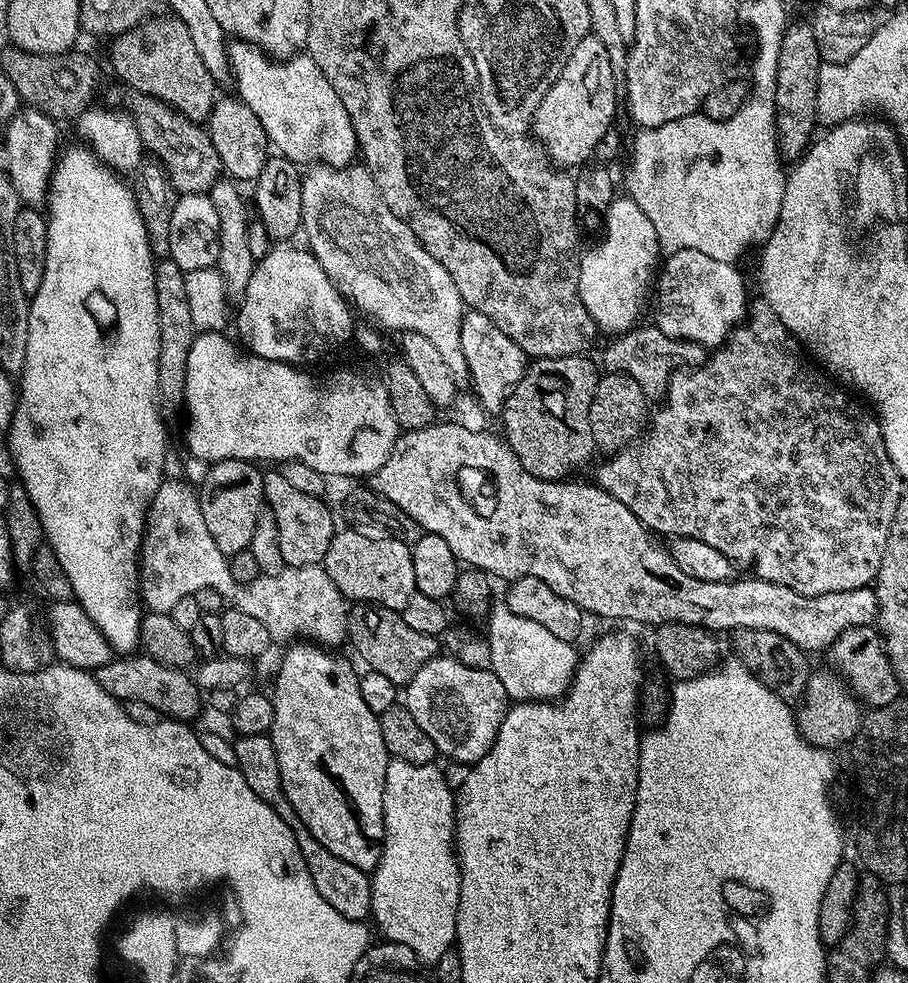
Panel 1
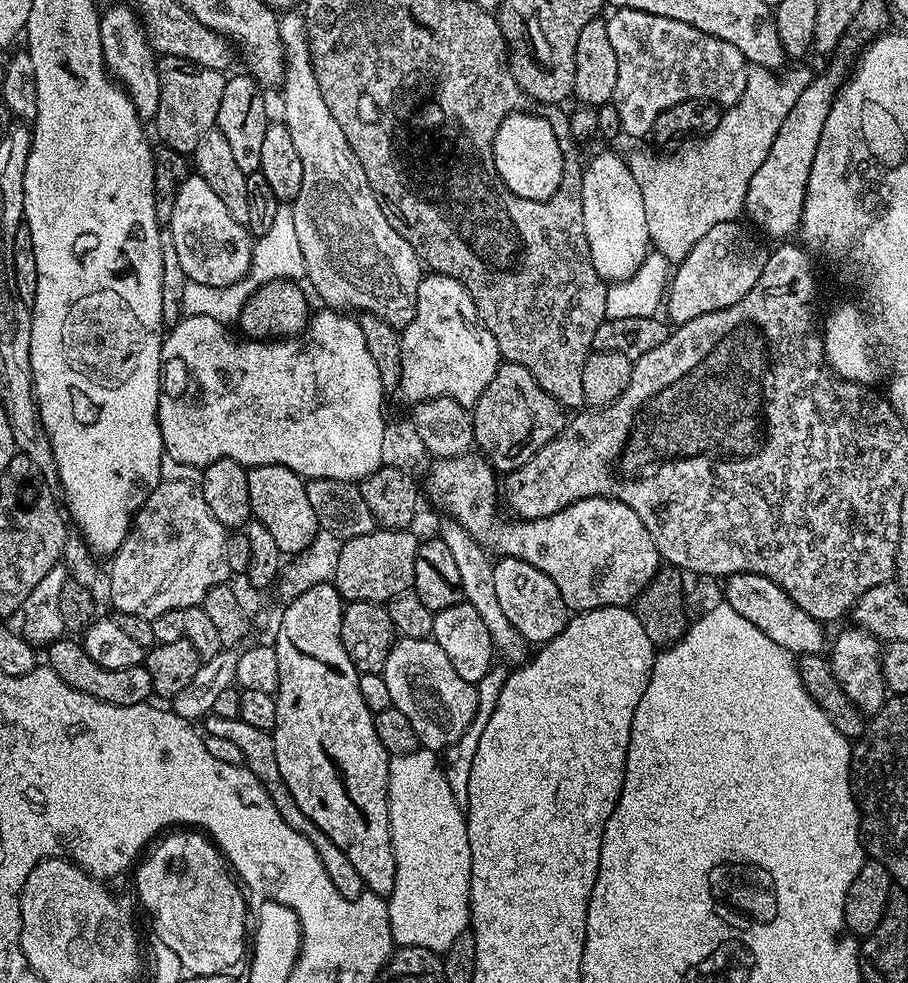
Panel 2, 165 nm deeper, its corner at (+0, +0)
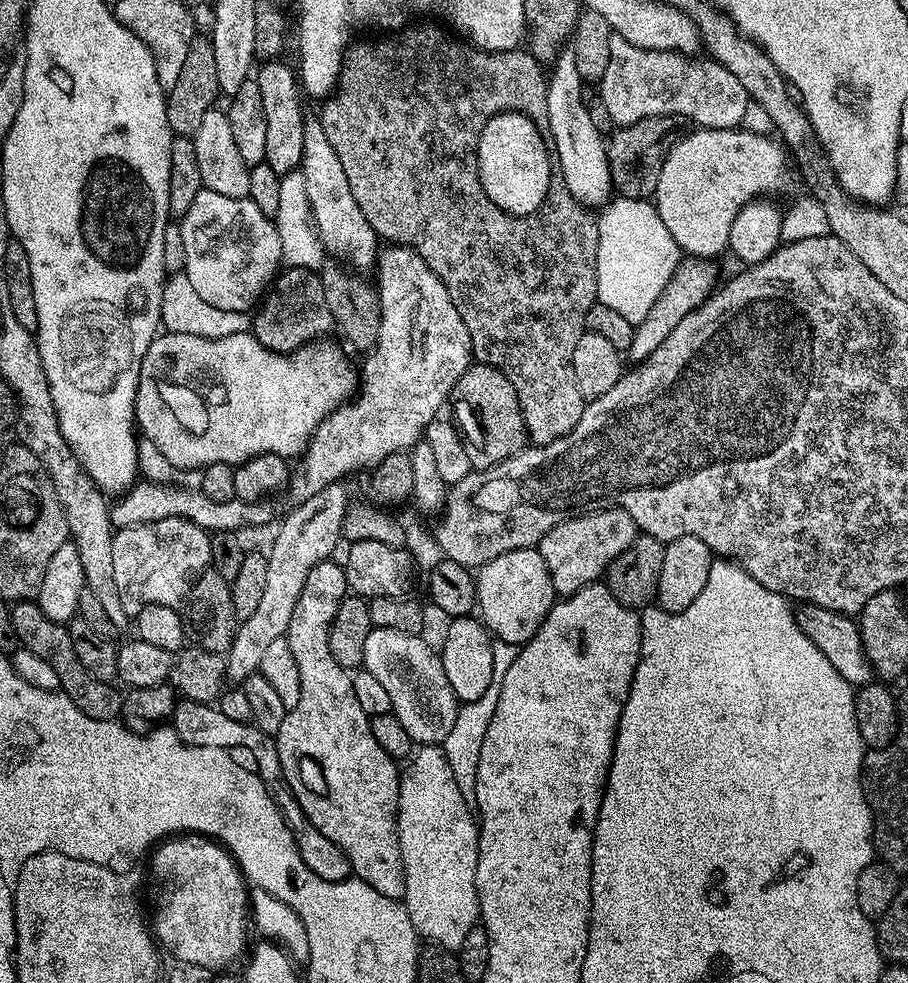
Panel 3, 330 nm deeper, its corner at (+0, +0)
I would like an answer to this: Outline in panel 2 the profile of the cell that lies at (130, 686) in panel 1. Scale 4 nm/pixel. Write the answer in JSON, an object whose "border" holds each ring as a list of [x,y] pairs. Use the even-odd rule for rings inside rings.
{"border":[[[76,638],[55,640],[53,644],[47,645],[46,652],[48,652],[47,667],[52,668],[54,674],[58,674],[58,678],[62,678],[62,682],[66,682],[66,686],[70,686],[82,694],[90,694],[90,698],[98,698],[102,702],[113,704],[114,706],[138,706],[145,703],[153,695],[151,676],[144,664],[130,666],[122,670],[106,670],[102,666],[98,666],[98,662],[94,662],[94,658],[90,658],[90,654],[86,654],[83,643]]]}

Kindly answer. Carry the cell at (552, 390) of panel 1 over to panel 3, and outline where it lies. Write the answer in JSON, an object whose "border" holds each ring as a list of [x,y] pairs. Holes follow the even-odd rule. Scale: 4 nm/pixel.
{"border":[[[479,362],[469,364],[462,378],[454,382],[451,408],[451,415],[468,443],[468,457],[473,469],[492,468],[495,464],[501,464],[506,458],[524,451],[529,443],[518,394],[497,368]]]}

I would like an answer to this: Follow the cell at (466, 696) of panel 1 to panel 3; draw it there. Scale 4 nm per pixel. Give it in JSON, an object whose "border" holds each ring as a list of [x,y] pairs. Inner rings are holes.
{"border":[[[373,628],[366,638],[366,650],[364,651],[363,671],[374,674],[382,687],[390,694],[392,703],[392,715],[402,722],[406,734],[420,746],[425,744],[443,745],[446,734],[454,730],[454,718],[458,711],[458,701],[454,690],[450,690],[450,678],[446,678],[446,670],[440,661],[439,651],[424,641],[423,635],[401,634],[399,630],[386,630],[385,628]]]}

